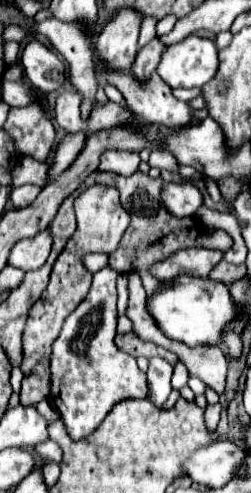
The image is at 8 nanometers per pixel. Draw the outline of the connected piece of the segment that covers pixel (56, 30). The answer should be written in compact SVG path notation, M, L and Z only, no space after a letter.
M43 20L39 26L35 24L37 32L47 36L49 42L53 44L53 48L71 64L71 84L85 96L83 102L83 118L87 118L89 110L91 110L91 102L95 100L95 92L97 92L97 76L95 76L95 58L93 58L93 50L91 50L91 38L85 34L85 28L81 24L65 24L59 20Z

